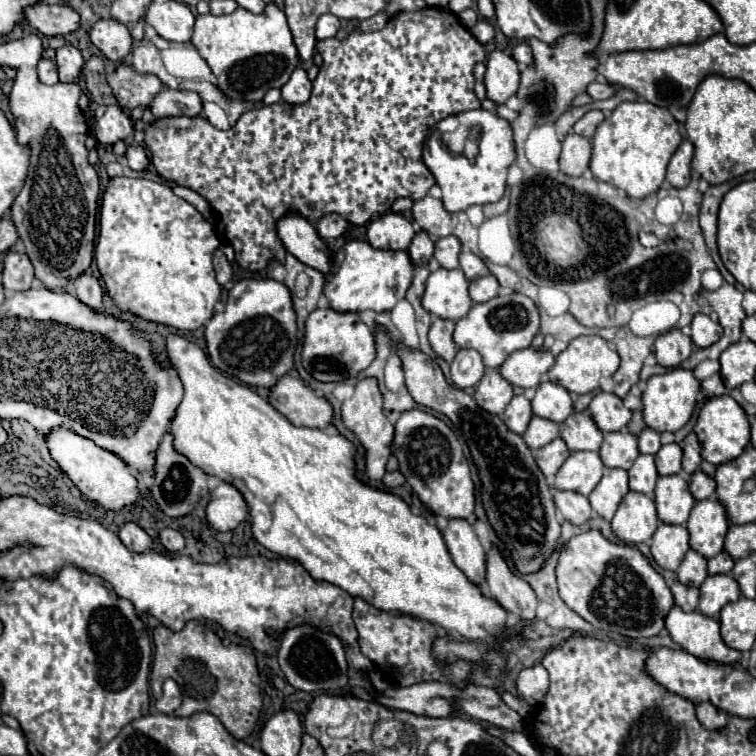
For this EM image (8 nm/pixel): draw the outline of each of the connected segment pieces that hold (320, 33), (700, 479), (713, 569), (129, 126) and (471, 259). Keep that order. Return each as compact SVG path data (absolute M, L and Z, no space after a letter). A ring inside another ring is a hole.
M326 13L318 19L318 25L316 25L316 37L318 39L330 39L338 33L340 29L340 19L334 17L332 13Z
M696 471L690 475L690 493L696 501L702 501L702 499L710 499L714 497L714 491L716 491L716 481L712 477L708 477L706 473L702 471Z
M722 551L722 553L718 553L716 557L708 559L708 573L710 573L710 575L730 573L732 567L734 567L734 559L732 559L726 551Z
M108 105L104 115L96 121L94 135L98 143L102 145L114 145L116 141L124 141L134 129L134 121L130 115L118 107L118 105Z
M468 249L460 253L460 269L464 271L464 275L466 275L468 281L478 279L478 277L486 277L490 273L488 267L486 267L486 263L478 255L474 255L472 251L468 251Z

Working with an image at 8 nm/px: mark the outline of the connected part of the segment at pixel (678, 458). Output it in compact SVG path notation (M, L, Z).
M670 443L660 447L656 453L656 469L658 475L676 475L682 471L682 447L678 443Z

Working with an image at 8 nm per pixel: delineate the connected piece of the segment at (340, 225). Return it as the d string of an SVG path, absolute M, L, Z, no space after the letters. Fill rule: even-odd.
M330 213L322 219L318 219L318 223L316 223L320 237L340 237L346 231L346 227L348 227L348 221L336 213Z

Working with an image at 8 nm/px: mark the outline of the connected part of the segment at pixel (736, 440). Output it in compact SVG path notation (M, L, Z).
M730 395L710 397L702 405L702 409L698 413L698 419L696 419L696 425L694 425L694 433L696 433L696 437L702 445L702 459L706 459L712 465L722 465L722 463L732 461L750 443L748 417L746 417L744 409Z

